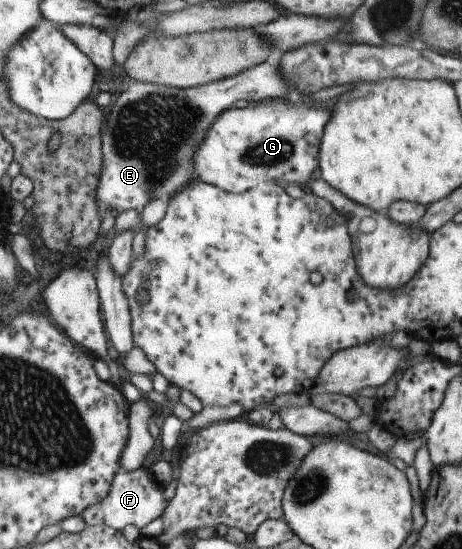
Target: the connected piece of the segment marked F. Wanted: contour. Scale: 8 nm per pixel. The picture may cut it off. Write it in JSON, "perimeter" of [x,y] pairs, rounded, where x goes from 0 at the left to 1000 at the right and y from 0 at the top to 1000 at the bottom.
{"perimeter":[[[262,852],[240,878],[225,911],[212,911],[208,918],[190,922],[175,933],[173,944],[182,947],[184,960],[225,954],[242,965],[264,967],[273,956],[286,954],[303,964],[355,933],[361,916],[351,903],[353,889],[346,889],[346,882],[329,871],[323,856],[310,852],[277,860]]]}

